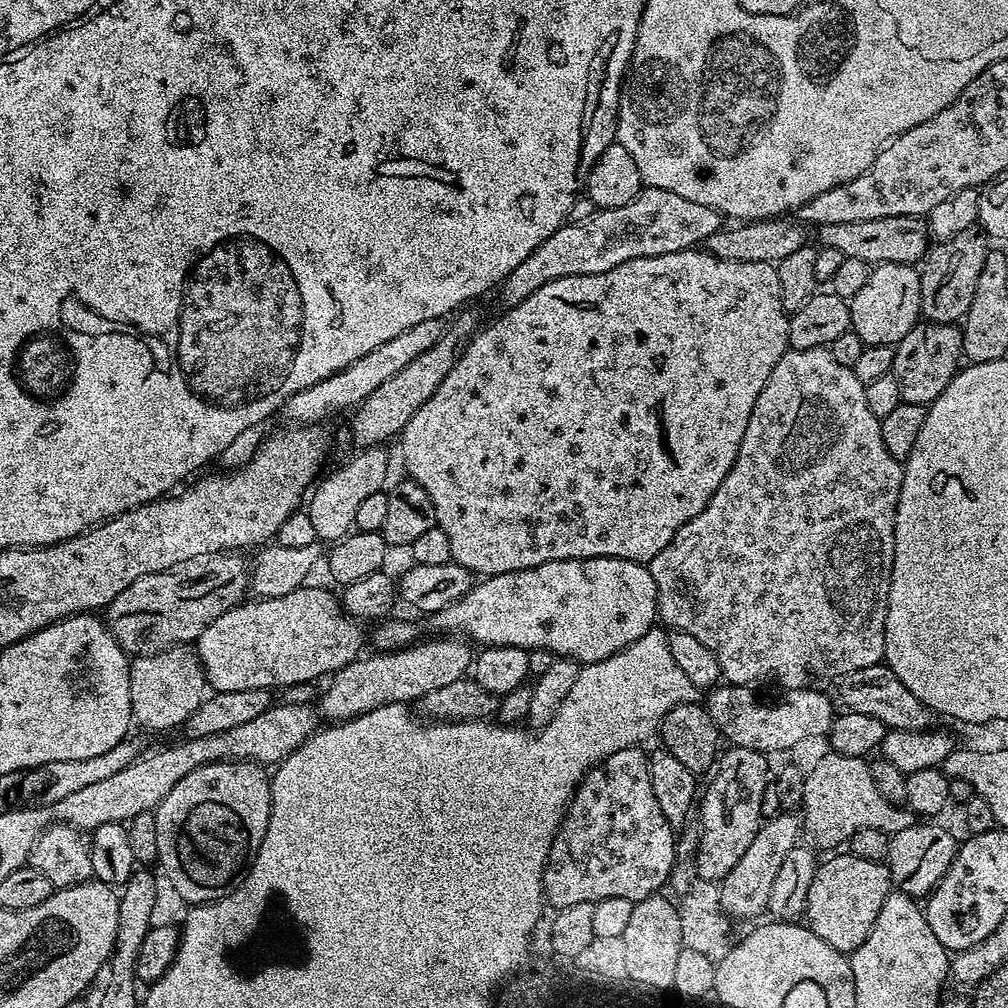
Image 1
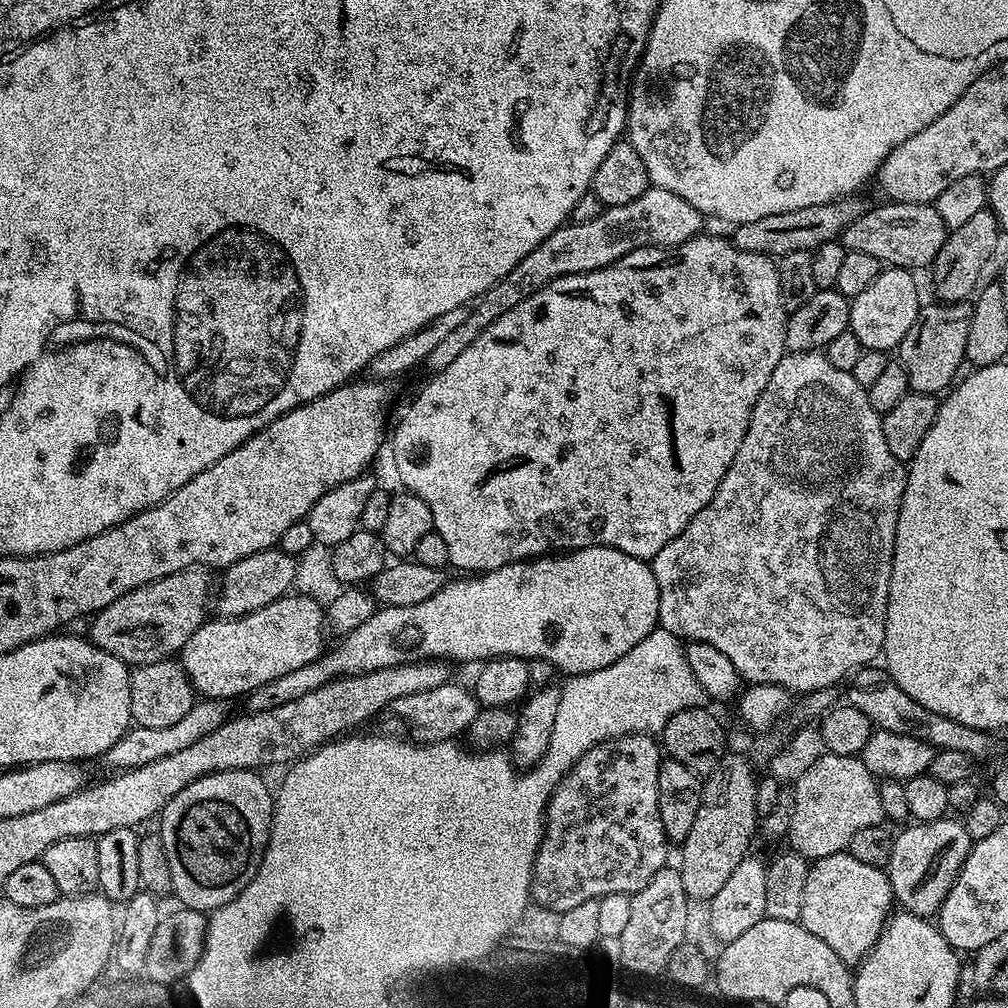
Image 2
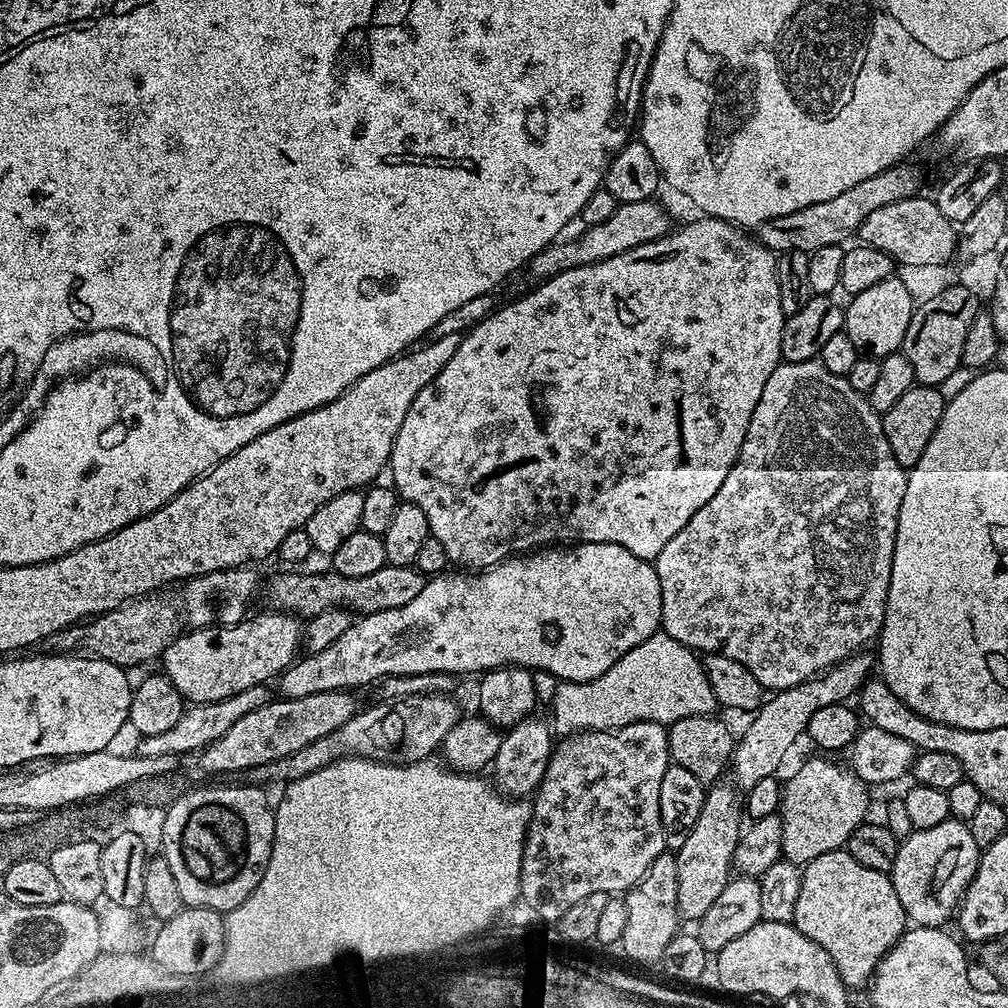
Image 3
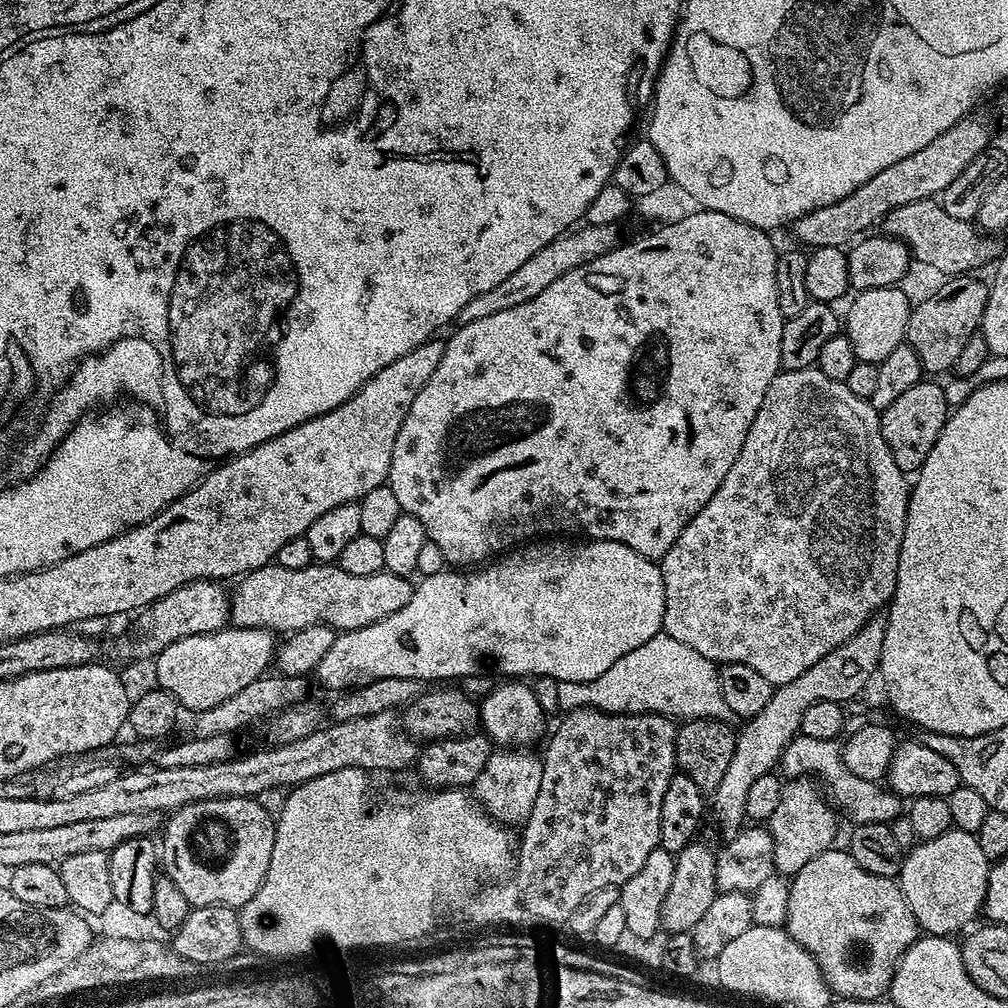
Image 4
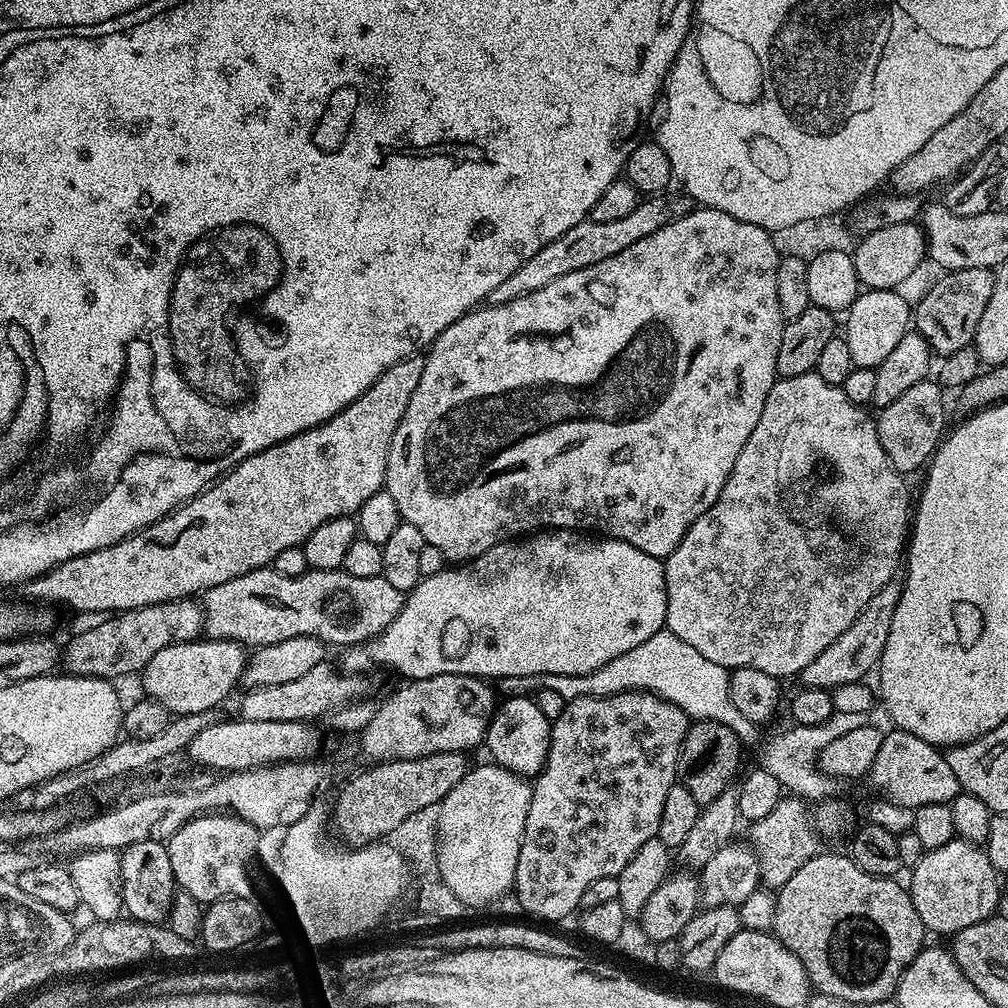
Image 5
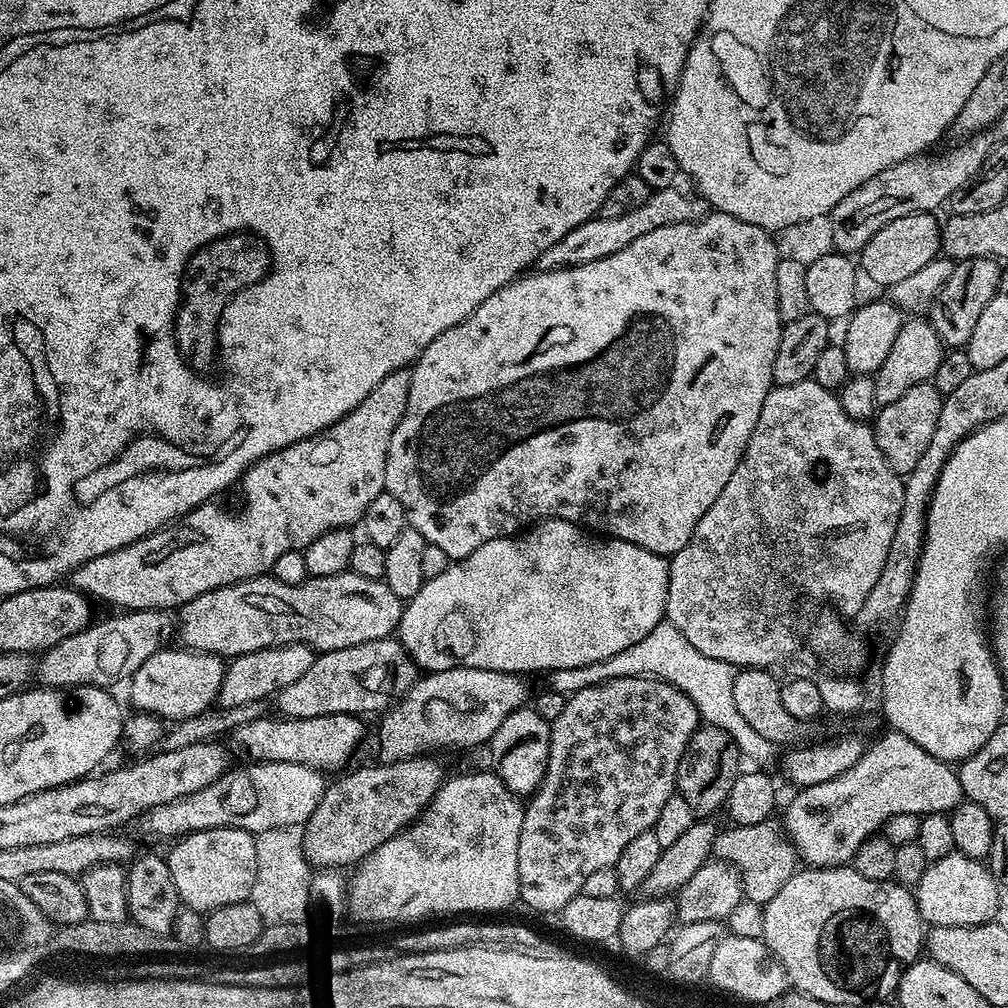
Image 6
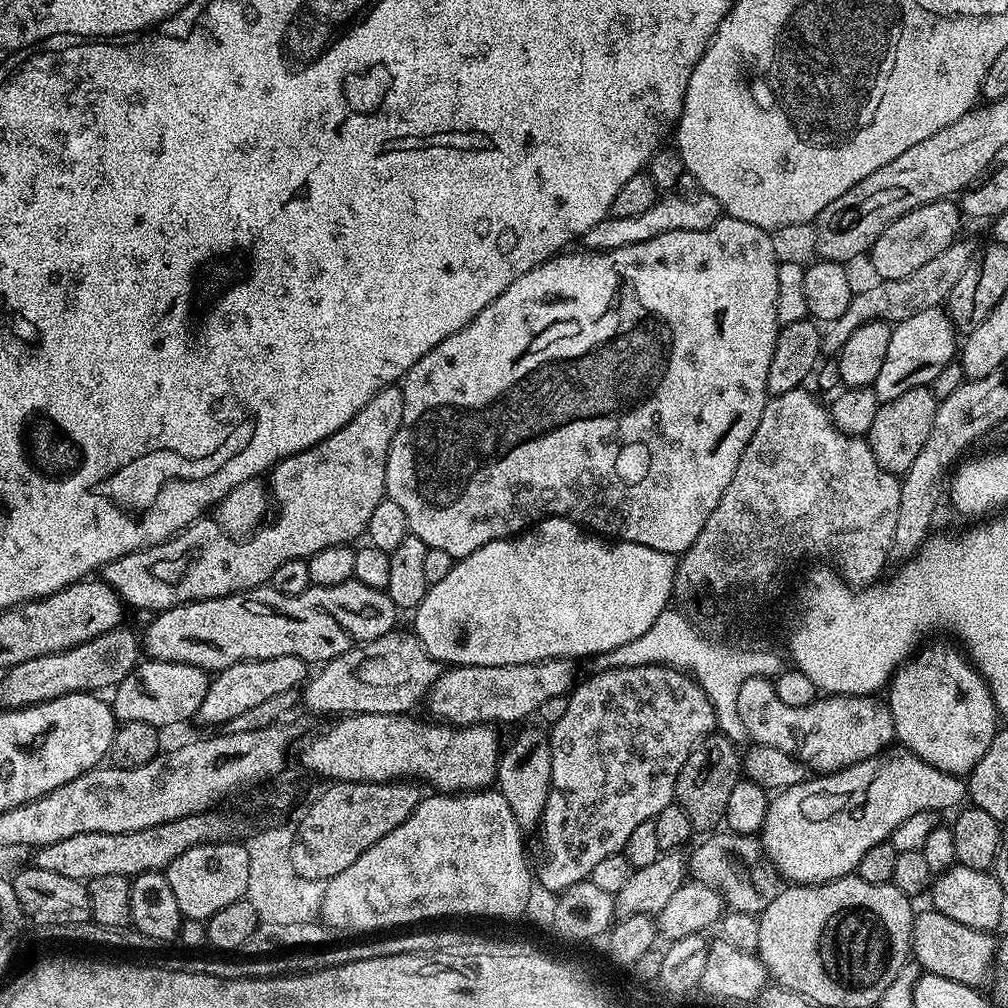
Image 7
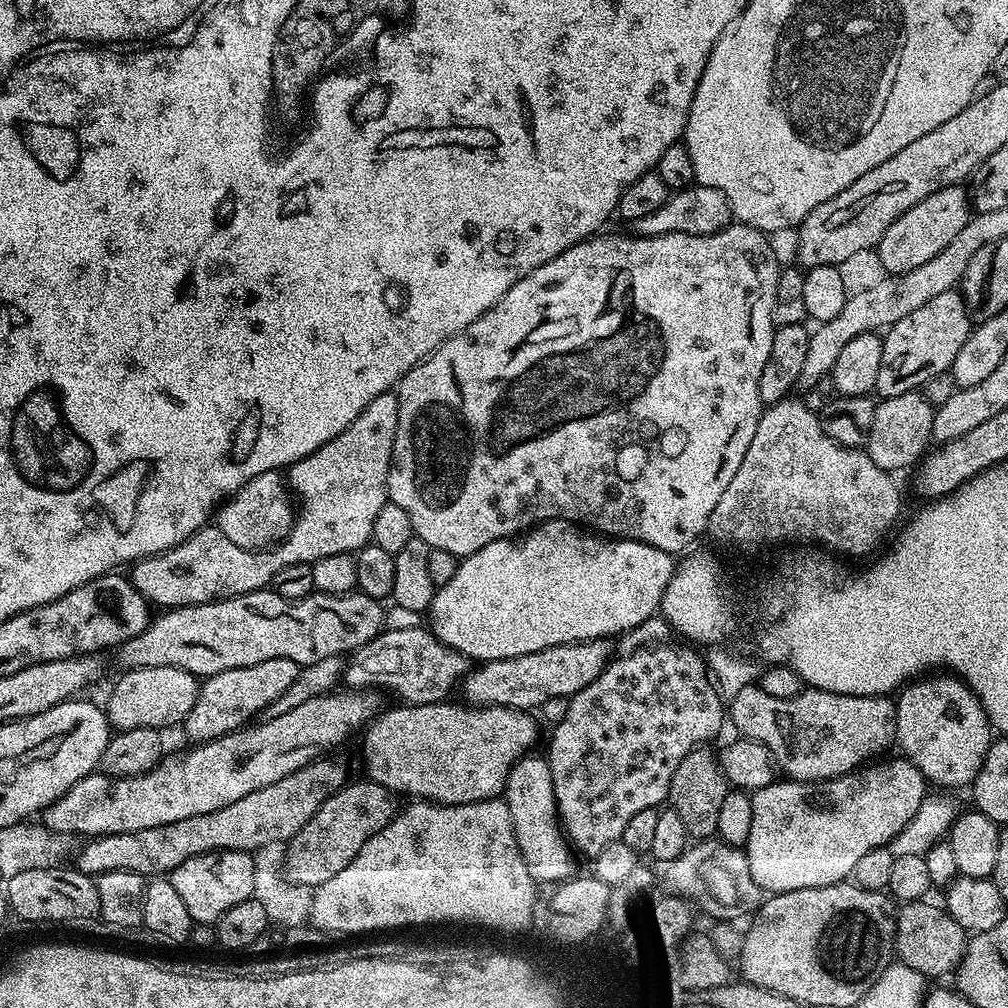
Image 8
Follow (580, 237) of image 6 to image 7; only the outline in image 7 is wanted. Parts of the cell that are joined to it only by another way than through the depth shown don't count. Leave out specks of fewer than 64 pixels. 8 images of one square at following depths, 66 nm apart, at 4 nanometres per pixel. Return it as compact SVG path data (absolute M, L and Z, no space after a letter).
M699 190L693 191L693 196L672 196L676 194L661 195L645 210L638 214L638 218L618 218L609 215L608 219L598 222L582 238L585 249L594 252L609 252L622 246L634 246L638 242L650 242L650 238L658 238L658 234L670 234L670 230L706 230L712 228L722 215L718 198Z

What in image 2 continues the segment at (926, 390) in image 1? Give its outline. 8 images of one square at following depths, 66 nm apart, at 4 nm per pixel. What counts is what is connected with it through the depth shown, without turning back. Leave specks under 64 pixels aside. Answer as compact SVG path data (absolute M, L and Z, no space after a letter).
M925 303L921 307L918 318L914 318L914 326L906 330L906 338L902 338L898 349L900 355L898 363L906 370L911 391L936 396L953 387L957 379L956 371L959 370L960 364L965 363L966 340L972 321L972 304L931 303Z

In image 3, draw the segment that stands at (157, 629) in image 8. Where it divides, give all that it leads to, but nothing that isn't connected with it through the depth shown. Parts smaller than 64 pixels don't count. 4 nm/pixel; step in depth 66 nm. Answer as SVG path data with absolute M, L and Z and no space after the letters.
M385 564L382 570L374 570L374 574L366 574L366 578L346 578L337 572L325 570L321 576L299 576L299 571L284 570L281 576L267 581L268 600L273 609L291 612L300 618L311 618L322 614L322 610L346 608L356 614L394 610L398 606L406 606L406 602L414 602L422 591L426 579L423 572L415 566L394 566Z

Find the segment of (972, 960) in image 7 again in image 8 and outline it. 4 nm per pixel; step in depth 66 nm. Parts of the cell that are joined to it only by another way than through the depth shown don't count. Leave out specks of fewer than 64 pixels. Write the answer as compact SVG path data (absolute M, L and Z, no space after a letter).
M927 899L905 903L898 912L896 925L896 956L899 963L921 972L925 978L955 973L964 957L969 937L962 926L954 922L948 909L939 903L928 904Z

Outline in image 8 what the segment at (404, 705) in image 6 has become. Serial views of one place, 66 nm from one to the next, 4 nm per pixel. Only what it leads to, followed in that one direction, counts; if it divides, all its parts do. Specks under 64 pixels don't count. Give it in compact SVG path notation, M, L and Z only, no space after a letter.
M607 639L583 640L577 644L550 646L534 654L522 654L518 658L490 660L473 667L462 681L464 696L469 705L502 706L521 710L539 709L546 698L571 698L578 690L590 686L598 674L610 663Z

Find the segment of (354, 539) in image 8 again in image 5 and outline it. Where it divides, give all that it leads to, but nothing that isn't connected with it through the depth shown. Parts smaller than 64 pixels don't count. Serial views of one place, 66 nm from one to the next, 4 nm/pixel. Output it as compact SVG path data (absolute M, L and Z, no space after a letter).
M417 354L402 358L402 362L394 362L394 366L386 369L378 378L378 382L374 382L374 386L370 386L370 390L366 390L366 394L362 394L357 400L350 402L350 406L346 406L338 414L334 414L334 418L330 418L294 438L286 438L258 454L247 456L242 462L234 465L229 472L225 472L219 480L214 481L204 491L198 493L195 498L186 501L175 512L171 512L169 516L163 516L158 522L154 522L141 532L135 532L122 542L114 542L114 546L106 546L102 550L94 550L90 554L82 554L78 558L70 558L66 562L54 566L46 574L28 581L26 585L27 599L45 606L65 604L66 607L73 608L76 612L119 614L151 604L196 598L214 586L222 586L222 582L230 582L230 578L242 578L242 574L250 574L259 568L269 567L272 560L278 558L278 554L282 554L282 550L301 547L306 542L306 538L310 538L310 534L314 534L314 530L318 530L318 526L322 526L322 522L330 522L330 518L352 516L359 512L362 502L366 502L366 498L370 498L370 494L379 492L384 488L386 462L390 458L390 442L394 442L394 430L398 430L398 422L402 422L402 414L406 414L406 406L410 406L410 398L414 395L414 389L417 388L418 381L422 378L424 359L423 355Z

